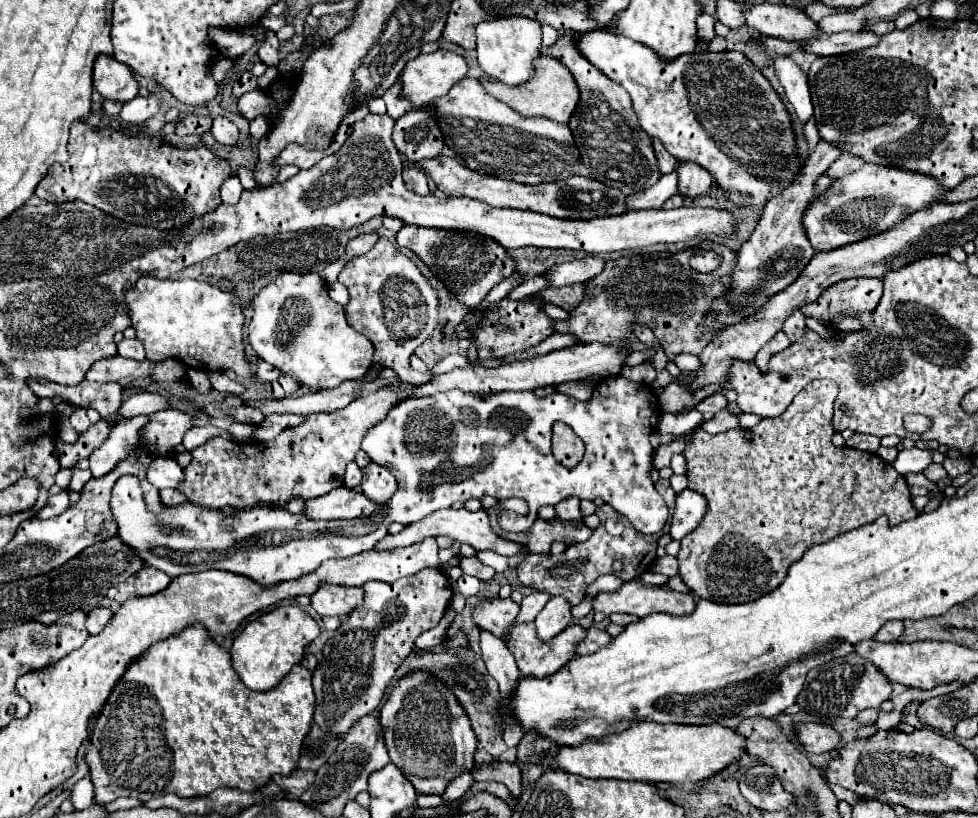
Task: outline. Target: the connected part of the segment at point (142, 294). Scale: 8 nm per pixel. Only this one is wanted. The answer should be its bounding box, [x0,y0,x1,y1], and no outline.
[125,276,255,382]

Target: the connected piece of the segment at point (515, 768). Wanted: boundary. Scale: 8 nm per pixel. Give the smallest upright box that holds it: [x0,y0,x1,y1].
[471,760,523,796]

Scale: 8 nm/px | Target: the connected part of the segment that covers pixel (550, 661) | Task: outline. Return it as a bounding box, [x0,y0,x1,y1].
[506,622,585,678]

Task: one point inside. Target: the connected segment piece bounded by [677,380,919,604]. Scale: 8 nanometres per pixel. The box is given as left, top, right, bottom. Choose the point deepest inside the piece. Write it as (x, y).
(771, 498)

